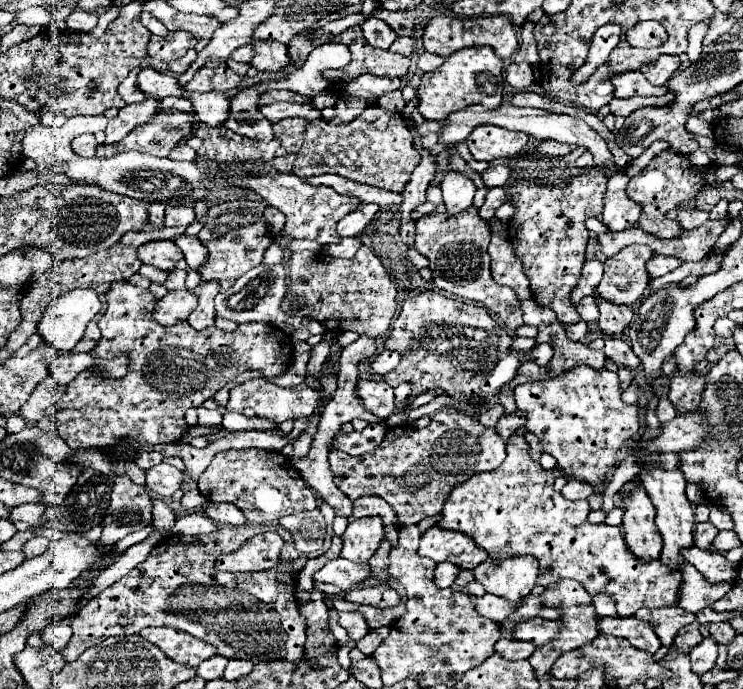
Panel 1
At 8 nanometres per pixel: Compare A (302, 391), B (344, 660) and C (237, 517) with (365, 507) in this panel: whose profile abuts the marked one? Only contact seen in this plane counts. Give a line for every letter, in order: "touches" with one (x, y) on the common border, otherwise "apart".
A: apart
B: apart
C: apart

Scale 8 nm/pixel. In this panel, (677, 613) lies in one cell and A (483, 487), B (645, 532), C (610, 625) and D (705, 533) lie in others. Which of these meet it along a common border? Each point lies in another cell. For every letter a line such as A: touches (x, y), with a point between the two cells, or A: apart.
A: touches (653, 608)
B: apart
C: touches (653, 631)
D: apart

